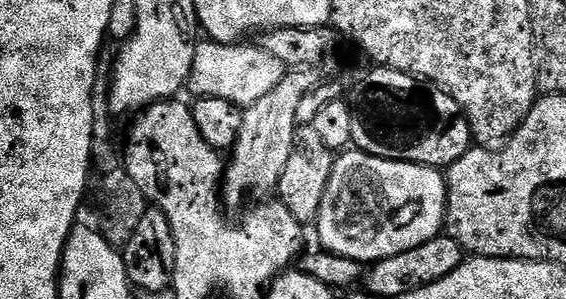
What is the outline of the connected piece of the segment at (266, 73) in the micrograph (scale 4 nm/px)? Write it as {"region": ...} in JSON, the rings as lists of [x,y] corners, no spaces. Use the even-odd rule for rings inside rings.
{"region":[[[212,42],[198,43],[195,62],[191,66],[188,91],[194,92],[194,97],[223,98],[232,104],[241,105],[242,109],[259,102],[271,90],[281,84],[287,74],[287,67],[277,58],[267,54],[266,50],[256,46],[244,48],[244,43],[214,44]]]}

